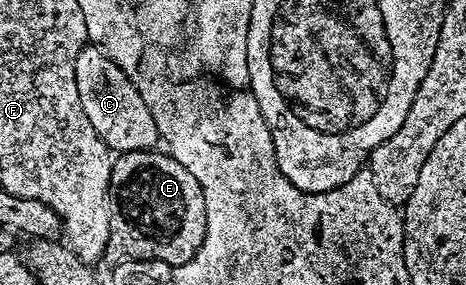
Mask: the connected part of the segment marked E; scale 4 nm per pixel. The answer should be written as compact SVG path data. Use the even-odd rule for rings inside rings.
M165 150L123 151L114 159L110 178L110 232L104 256L107 264L123 263L128 259L155 259L176 268L192 261L196 249L204 241L206 206L200 181L180 165Z

